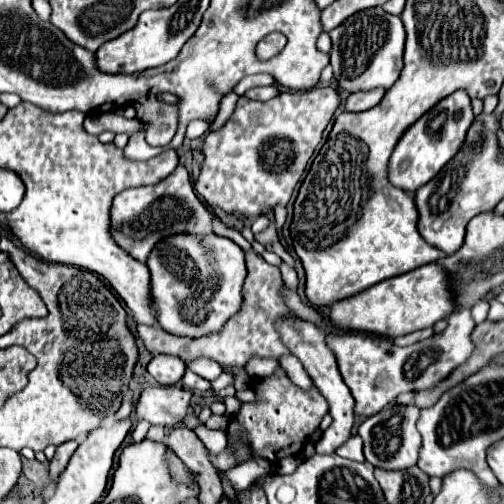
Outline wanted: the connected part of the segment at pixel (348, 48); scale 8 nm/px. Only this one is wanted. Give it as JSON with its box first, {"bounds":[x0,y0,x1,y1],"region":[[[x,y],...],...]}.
{"bounds":[329,8,405,92],"region":[[[367,8],[353,16],[349,16],[341,26],[329,32],[333,48],[331,48],[331,66],[333,66],[333,80],[339,90],[343,92],[365,92],[373,88],[391,88],[399,78],[403,68],[403,44],[405,44],[405,28],[399,16],[387,14],[383,8]]]}

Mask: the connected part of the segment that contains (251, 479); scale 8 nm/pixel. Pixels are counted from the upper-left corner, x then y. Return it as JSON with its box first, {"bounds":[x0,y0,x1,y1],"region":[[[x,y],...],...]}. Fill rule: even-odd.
{"bounds":[225,460,271,492],"region":[[[251,460],[247,464],[239,464],[229,472],[225,472],[225,480],[229,480],[233,492],[241,492],[253,486],[257,478],[263,478],[269,472],[271,472],[271,464],[267,464],[265,460]]]}

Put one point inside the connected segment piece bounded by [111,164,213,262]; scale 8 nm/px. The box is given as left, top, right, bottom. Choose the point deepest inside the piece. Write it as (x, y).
(140, 217)

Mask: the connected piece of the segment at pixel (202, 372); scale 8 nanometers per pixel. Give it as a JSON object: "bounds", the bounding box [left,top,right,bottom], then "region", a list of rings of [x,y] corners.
{"bounds":[187,358,223,382],"region":[[[197,358],[195,362],[189,362],[189,364],[187,364],[187,368],[189,368],[189,370],[193,370],[195,374],[199,374],[201,378],[209,380],[209,382],[213,382],[213,380],[223,372],[223,368],[221,368],[217,362],[207,360],[207,358]]]}

